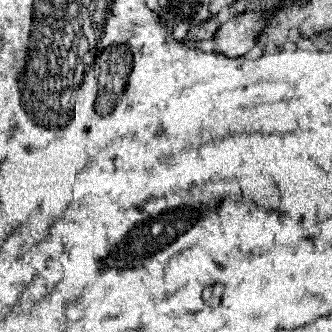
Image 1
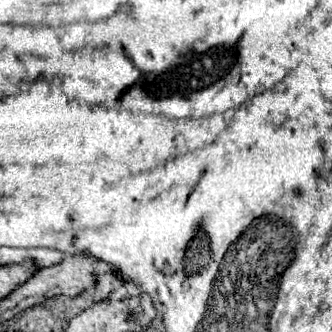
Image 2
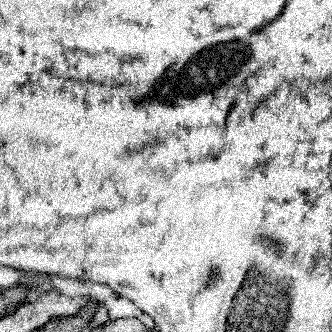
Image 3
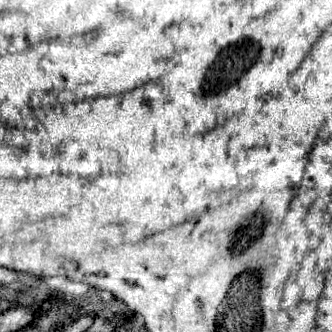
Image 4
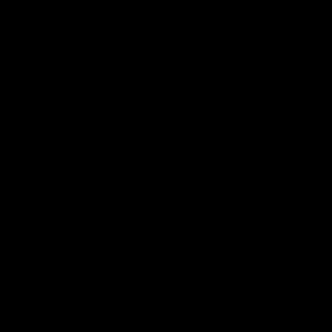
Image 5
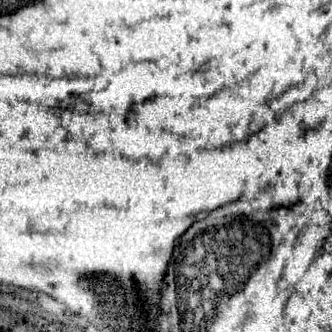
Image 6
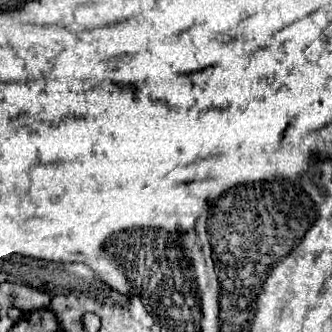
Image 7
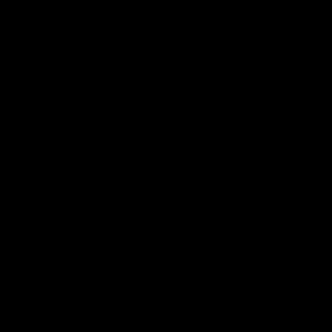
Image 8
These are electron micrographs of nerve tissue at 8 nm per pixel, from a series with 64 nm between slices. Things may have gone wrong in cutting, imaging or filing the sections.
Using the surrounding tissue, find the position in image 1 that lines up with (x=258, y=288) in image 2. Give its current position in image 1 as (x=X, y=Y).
(x=50, y=51)

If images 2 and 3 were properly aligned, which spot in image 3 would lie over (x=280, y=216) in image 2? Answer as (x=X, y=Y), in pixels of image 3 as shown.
(x=273, y=226)

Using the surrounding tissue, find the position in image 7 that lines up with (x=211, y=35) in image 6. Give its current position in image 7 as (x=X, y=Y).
(x=218, y=8)

